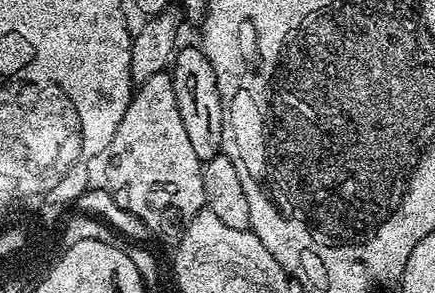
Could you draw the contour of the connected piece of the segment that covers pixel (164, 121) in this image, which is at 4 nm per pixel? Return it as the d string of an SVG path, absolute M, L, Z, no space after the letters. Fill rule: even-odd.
M164 71L138 82L137 88L131 94L129 107L125 107L125 115L121 115L117 135L113 135L113 143L107 148L106 161L105 188L115 197L117 204L145 223L151 235L160 233L163 237L178 238L187 228L187 224L207 204L203 182L204 162L197 159L197 154L189 143L185 126L181 124L181 111L177 111L177 95L170 72Z

